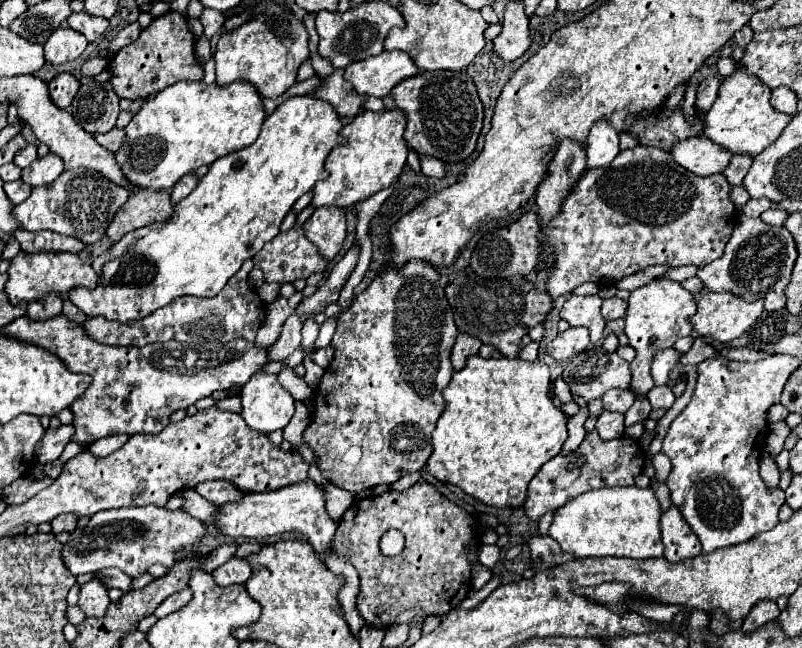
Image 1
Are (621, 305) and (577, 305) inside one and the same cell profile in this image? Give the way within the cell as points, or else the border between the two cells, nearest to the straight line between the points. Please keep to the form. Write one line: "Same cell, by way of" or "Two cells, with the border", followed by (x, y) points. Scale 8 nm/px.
Two cells, with the border (604, 300), (601, 308), (601, 314), (603, 315), (603, 318), (607, 321)

